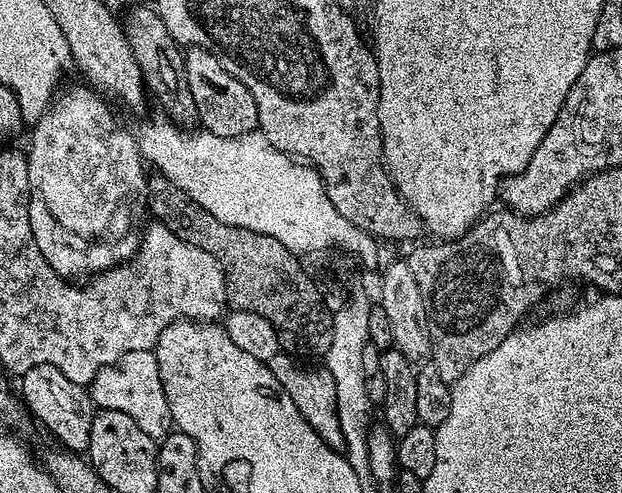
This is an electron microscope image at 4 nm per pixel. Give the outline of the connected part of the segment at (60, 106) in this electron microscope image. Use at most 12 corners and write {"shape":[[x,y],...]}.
{"shape":[[90,86],[26,148],[29,225],[57,274],[139,250],[148,172]]}

